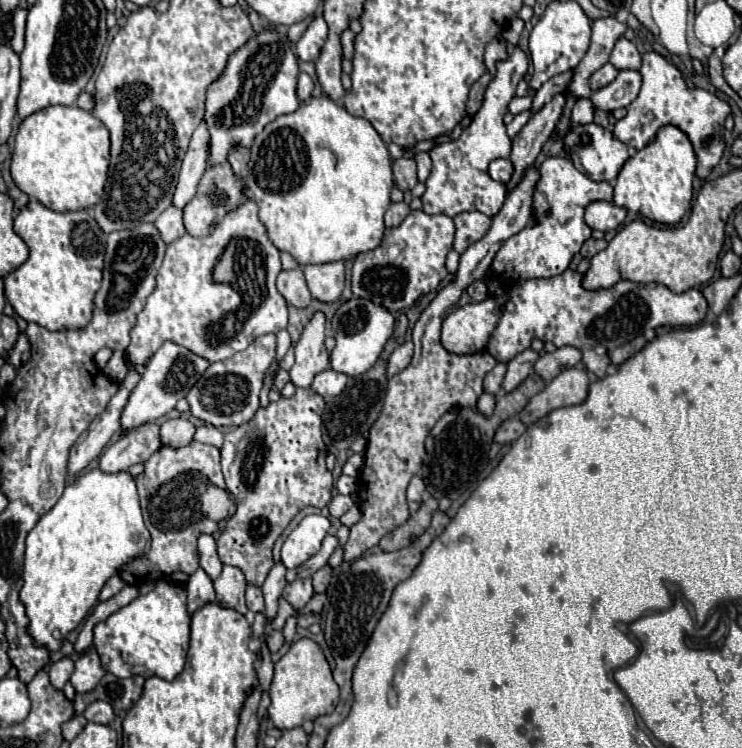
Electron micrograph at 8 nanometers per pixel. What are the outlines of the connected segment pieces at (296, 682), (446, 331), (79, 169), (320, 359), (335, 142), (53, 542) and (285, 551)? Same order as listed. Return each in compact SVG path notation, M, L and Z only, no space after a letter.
M301 638L293 642L287 654L275 664L269 698L269 718L279 730L301 726L305 720L315 720L317 716L331 714L335 710L339 704L339 688L331 676L331 668L321 648L313 640Z
M493 298L455 308L443 322L443 348L453 354L473 354L483 350L499 316L501 306Z
M47 106L27 116L17 130L11 160L11 176L21 192L25 192L31 198L37 198L43 206L55 212L85 210L95 206L103 194L103 186L107 180L107 166L109 166L109 132L101 120L97 120L91 112L85 112L77 106Z
M317 310L305 324L301 340L295 344L291 382L299 388L309 388L313 376L325 368L329 368L329 352L325 350L325 314Z
M329 96L311 98L293 114L283 114L269 122L269 126L257 134L251 146L245 182L253 192L253 200L259 206L259 218L267 226L271 242L279 250L291 252L301 266L347 260L381 244L385 230L383 214L391 204L389 192L393 188L391 154L377 130L365 118L351 116Z
M93 468L79 474L73 484L65 486L59 502L37 522L25 542L23 588L19 598L29 618L27 634L33 638L35 646L57 652L61 648L61 640L55 640L51 632L59 630L63 636L67 636L71 630L75 630L85 620L89 610L97 604L99 592L105 582L115 576L123 564L145 554L150 545L151 537L141 516L133 476L129 476L127 472L105 474L99 468Z
M305 516L285 538L281 546L281 560L285 568L297 568L307 558L319 552L323 538L329 534L331 522L325 516Z

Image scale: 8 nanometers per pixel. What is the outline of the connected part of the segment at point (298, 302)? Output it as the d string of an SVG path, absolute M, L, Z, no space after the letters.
M301 268L281 270L281 274L277 276L277 288L285 296L287 304L291 304L291 306L305 308L311 300L311 294L305 284L305 276L303 276Z

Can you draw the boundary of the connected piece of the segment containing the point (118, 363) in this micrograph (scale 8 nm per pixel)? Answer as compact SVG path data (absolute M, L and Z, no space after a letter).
M115 350L113 356L111 356L111 360L107 362L107 366L103 368L103 374L109 376L113 382L119 384L119 382L123 382L123 378L125 378L127 372L129 372L129 366L127 366L125 354L121 350Z

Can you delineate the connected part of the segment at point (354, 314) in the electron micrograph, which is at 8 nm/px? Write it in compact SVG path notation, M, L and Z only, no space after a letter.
M353 298L343 302L331 320L331 330L337 342L335 350L331 352L331 368L347 376L359 376L367 372L383 352L383 346L393 334L393 328L395 316L385 310L385 306L377 306L375 302L369 302L365 298Z

